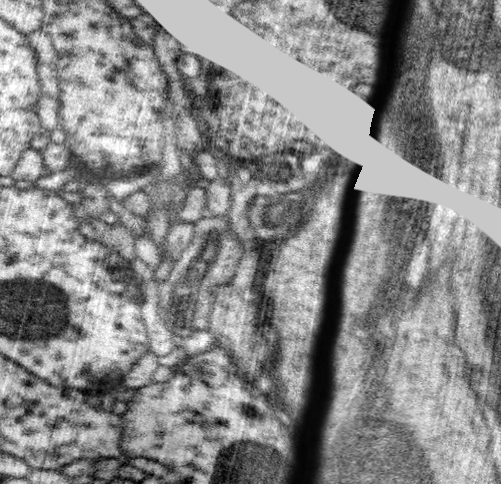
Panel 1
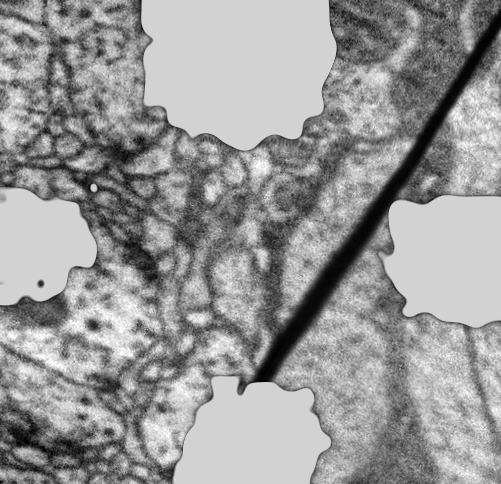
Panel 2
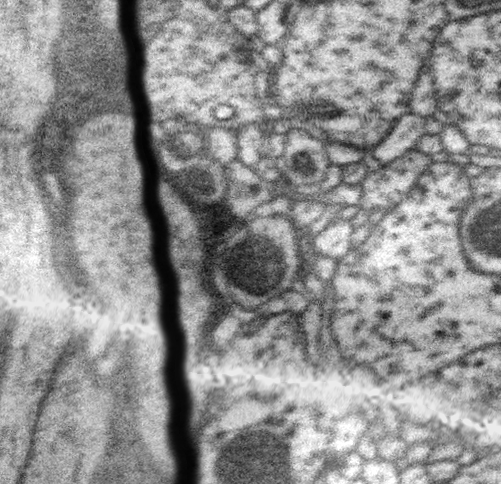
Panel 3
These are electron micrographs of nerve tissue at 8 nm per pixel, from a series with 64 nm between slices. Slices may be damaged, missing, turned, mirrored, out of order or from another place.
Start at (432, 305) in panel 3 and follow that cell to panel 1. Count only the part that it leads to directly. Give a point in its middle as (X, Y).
(52, 296)

